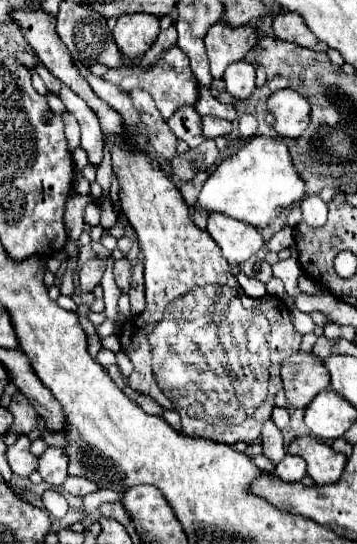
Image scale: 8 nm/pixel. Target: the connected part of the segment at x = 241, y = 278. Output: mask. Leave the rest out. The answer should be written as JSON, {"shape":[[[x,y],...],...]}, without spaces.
{"shape":[[[237,273],[237,281],[239,281],[239,285],[241,285],[243,293],[245,293],[245,295],[249,295],[249,297],[261,299],[261,297],[265,297],[265,295],[267,295],[265,285],[263,285],[261,281],[257,281],[257,279],[247,277],[245,273]]]}

